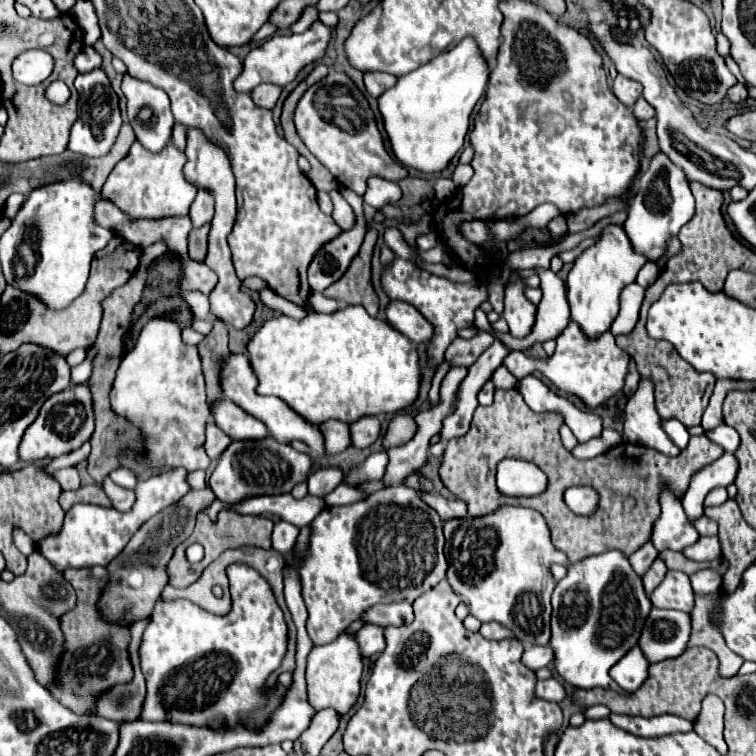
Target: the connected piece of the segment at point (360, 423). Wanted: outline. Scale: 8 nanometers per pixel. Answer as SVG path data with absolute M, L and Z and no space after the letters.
M362 417L350 429L352 429L354 447L364 449L364 447L370 447L378 439L382 425L380 425L378 417Z

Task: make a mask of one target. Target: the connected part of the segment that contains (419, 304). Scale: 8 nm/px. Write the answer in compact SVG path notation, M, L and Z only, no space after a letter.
M394 259L394 263L388 269L384 269L382 287L390 299L398 299L414 305L434 325L434 337L428 343L428 353L436 365L444 361L444 351L458 337L458 329L470 327L470 321L474 321L474 309L488 299L486 283L482 281L452 283L450 279L436 277L404 259Z

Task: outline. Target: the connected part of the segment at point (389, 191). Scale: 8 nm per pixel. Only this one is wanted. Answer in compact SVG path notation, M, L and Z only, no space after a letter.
M370 177L368 179L368 191L364 193L364 201L374 207L374 209L382 209L388 203L396 203L400 201L402 191L398 187L398 183L394 181L386 181L382 177Z

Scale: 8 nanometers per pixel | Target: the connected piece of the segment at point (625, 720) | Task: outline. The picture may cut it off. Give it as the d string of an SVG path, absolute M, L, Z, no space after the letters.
M610 715L610 721L638 737L660 737L670 733L692 731L694 723L678 715L658 715L658 717L628 717L628 715Z

